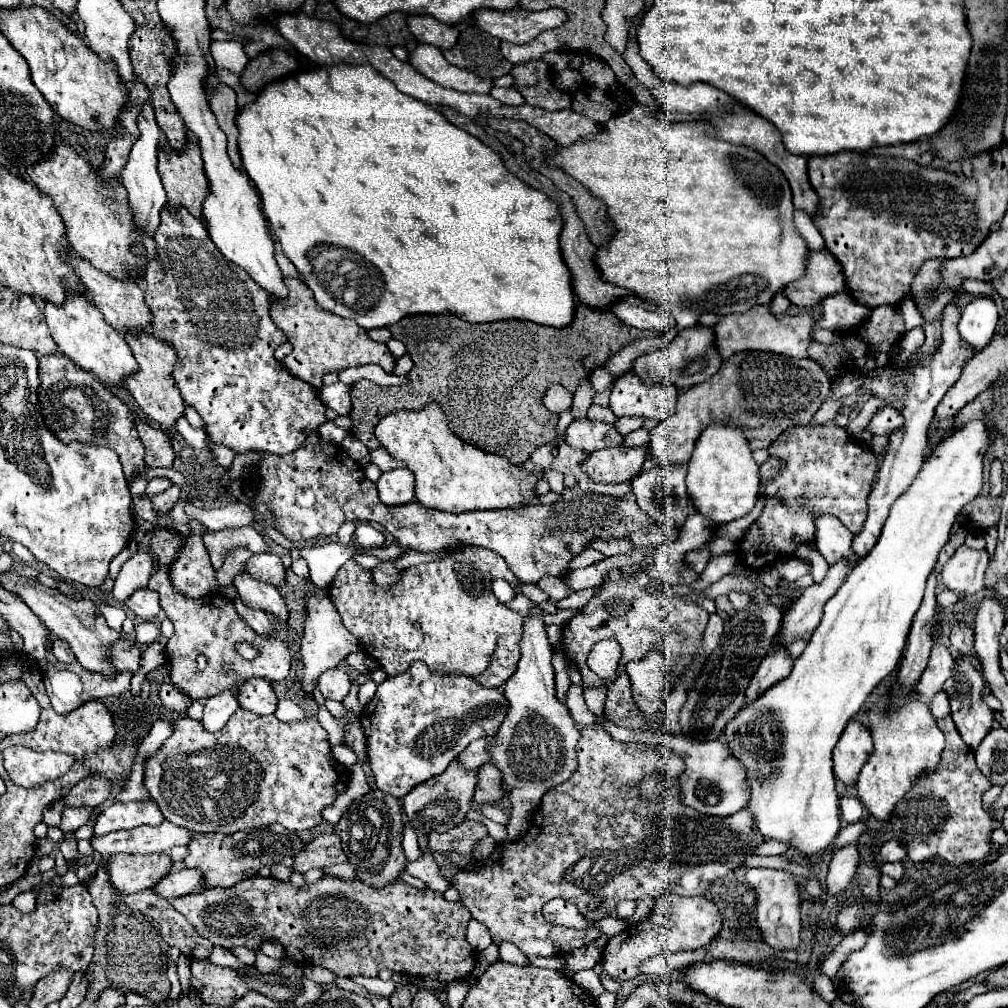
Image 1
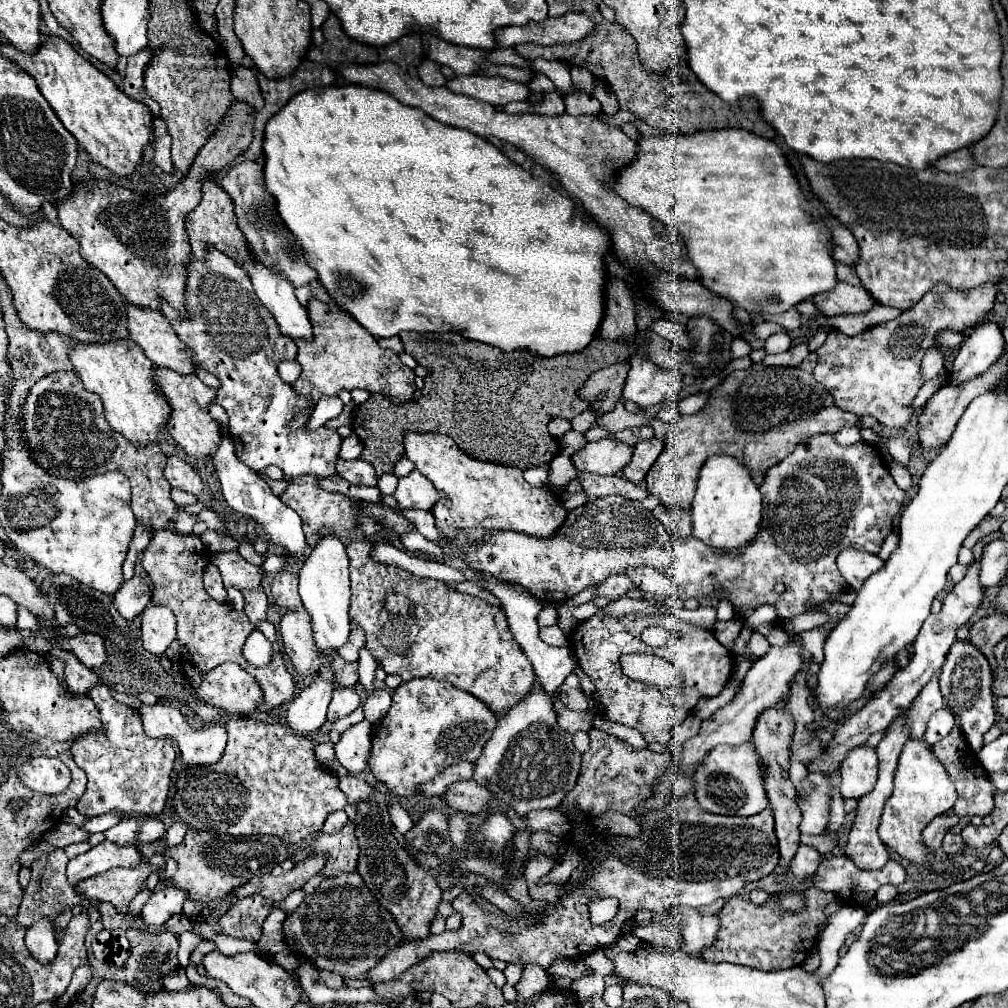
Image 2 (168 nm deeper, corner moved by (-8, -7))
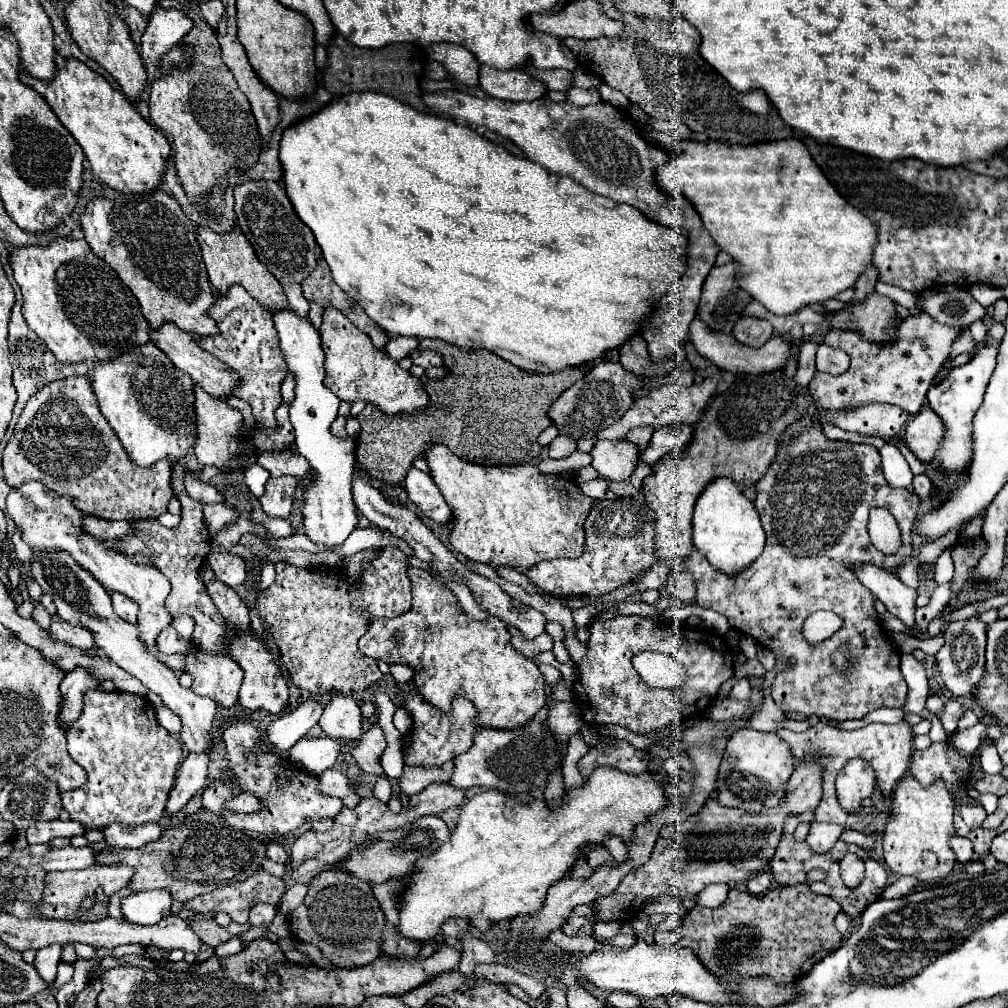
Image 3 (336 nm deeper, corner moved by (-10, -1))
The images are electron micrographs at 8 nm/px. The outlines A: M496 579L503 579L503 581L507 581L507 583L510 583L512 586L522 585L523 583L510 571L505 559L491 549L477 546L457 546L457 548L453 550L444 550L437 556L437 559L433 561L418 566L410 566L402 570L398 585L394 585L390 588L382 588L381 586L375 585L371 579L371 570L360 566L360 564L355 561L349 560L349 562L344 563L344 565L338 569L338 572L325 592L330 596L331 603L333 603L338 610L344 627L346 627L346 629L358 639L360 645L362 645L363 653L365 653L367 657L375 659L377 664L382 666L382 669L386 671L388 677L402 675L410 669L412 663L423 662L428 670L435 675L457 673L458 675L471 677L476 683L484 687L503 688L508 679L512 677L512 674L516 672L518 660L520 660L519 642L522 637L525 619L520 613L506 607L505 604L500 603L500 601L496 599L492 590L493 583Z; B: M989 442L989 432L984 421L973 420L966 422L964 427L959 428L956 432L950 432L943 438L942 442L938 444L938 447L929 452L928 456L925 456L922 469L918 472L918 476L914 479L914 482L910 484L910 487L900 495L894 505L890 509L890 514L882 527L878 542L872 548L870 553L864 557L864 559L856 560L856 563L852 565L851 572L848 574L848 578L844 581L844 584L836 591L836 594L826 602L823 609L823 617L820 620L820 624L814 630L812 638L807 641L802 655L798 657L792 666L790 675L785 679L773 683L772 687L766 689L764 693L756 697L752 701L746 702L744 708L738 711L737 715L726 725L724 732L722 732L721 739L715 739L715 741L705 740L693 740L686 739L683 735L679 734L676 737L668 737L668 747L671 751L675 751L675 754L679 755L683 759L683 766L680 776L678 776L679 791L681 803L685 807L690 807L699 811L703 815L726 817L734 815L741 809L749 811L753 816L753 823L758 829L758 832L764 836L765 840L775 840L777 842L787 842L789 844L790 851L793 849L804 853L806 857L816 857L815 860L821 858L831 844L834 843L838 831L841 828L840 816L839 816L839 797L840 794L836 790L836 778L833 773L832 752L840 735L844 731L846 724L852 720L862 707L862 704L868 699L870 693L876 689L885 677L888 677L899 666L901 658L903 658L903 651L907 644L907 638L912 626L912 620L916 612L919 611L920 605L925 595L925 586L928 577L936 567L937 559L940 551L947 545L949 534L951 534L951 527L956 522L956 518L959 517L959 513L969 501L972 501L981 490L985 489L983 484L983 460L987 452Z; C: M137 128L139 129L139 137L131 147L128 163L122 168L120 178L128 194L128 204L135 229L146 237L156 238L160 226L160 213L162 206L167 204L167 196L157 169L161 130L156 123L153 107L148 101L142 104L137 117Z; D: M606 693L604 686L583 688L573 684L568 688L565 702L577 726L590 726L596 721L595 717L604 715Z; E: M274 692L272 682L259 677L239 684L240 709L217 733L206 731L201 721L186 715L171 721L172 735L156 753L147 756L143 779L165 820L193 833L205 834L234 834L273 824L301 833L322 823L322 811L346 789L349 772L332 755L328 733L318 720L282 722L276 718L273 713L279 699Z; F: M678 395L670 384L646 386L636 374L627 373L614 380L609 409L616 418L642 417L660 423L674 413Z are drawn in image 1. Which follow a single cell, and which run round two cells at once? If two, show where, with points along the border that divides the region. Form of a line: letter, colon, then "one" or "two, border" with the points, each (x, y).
A: one
B: two, border (721, 739), (733, 754), (733, 757), (745, 769), (744, 787), (748, 793), (745, 807)
C: one
D: two, border (583, 688), (582, 695), (585, 705), (595, 716)
E: two, border (241, 705), (243, 708), (257, 714), (273, 714)
F: one

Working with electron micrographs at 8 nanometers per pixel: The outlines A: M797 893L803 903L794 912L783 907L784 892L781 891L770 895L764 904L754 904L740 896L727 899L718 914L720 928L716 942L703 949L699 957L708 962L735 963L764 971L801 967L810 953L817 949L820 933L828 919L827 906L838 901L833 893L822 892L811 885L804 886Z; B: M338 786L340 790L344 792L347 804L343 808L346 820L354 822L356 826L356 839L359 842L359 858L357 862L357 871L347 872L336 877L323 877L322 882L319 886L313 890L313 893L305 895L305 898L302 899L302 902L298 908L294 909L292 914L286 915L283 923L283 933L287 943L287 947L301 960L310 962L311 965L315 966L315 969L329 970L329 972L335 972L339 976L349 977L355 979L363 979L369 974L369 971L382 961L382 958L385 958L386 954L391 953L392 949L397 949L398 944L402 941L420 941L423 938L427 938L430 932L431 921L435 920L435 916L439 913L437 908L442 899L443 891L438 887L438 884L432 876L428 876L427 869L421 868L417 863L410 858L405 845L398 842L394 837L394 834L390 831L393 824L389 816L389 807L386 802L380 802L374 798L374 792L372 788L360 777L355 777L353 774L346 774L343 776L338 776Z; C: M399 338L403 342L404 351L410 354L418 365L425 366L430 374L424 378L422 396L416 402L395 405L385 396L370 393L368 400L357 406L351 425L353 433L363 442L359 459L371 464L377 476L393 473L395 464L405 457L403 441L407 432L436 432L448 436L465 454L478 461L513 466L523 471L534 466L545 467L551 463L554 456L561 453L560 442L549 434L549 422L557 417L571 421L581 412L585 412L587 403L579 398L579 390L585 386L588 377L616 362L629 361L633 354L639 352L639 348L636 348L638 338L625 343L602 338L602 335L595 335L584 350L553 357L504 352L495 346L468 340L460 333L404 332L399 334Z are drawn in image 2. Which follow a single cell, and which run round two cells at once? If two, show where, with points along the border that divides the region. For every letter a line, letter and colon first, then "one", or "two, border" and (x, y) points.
A: one
B: two, border (357, 871), (369, 891), (389, 912), (405, 940)
C: one

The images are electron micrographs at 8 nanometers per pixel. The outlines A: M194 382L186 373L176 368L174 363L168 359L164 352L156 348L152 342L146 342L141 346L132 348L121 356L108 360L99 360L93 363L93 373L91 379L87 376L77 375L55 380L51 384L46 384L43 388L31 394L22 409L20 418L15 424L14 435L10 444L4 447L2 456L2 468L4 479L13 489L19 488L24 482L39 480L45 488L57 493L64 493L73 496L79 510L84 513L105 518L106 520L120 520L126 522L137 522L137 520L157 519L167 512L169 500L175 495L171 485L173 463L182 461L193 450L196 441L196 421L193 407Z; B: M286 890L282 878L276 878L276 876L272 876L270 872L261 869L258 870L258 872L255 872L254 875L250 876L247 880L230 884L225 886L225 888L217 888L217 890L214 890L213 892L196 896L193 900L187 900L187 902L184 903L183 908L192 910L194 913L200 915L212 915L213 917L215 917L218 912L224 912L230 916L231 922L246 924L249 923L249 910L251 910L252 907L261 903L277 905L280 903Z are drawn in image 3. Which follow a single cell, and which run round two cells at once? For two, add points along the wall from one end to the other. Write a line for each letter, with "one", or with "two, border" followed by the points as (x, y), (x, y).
A: two, border (91, 379), (90, 385), (101, 414), (131, 458), (142, 466), (163, 457), (173, 462)
B: one

